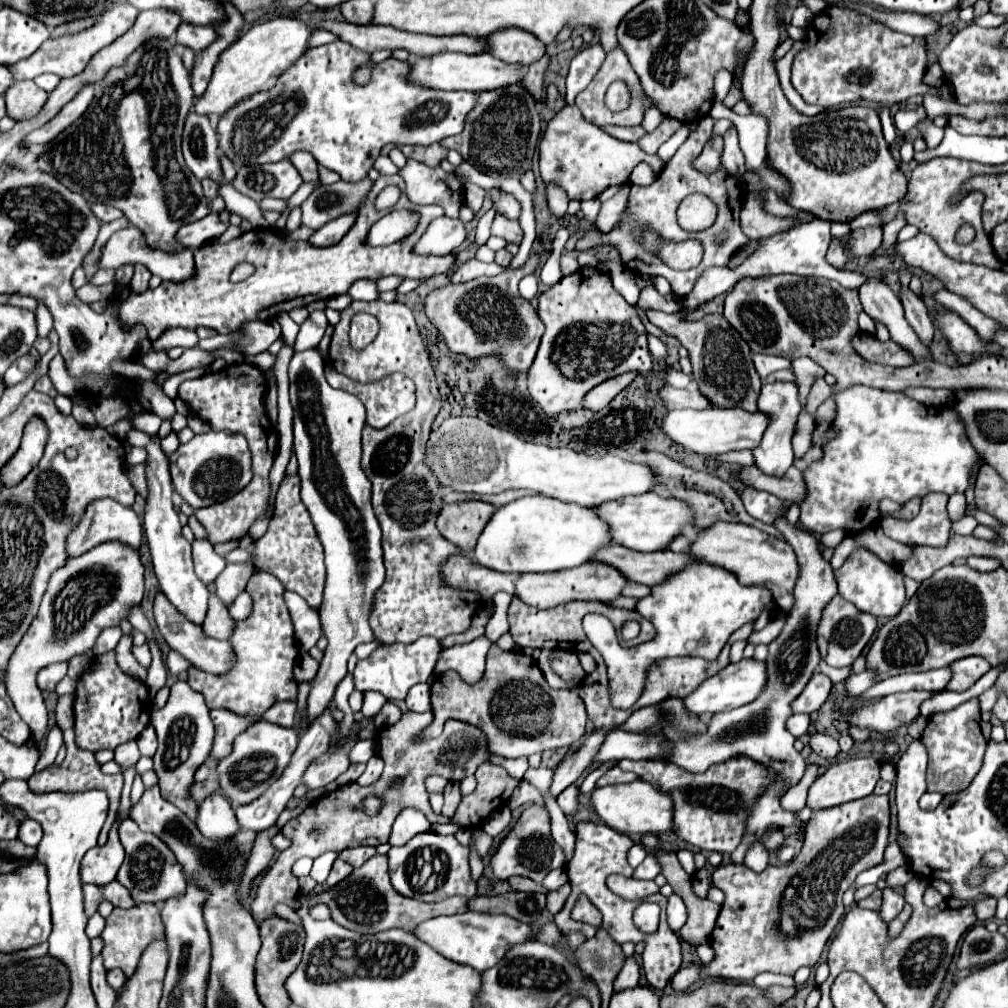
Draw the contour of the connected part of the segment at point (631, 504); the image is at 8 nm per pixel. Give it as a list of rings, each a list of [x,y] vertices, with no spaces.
[[[656,492],[604,502],[602,506],[598,506],[598,514],[610,524],[612,538],[616,544],[640,552],[666,550],[672,544],[672,540],[682,534],[682,528],[692,526],[696,520],[692,508],[688,508],[688,502],[682,502],[678,498],[662,498]]]

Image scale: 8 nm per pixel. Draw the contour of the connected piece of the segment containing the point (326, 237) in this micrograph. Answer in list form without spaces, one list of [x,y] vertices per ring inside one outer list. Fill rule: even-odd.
[[[357,213],[345,214],[328,223],[308,238],[317,247],[328,247],[337,244],[350,230],[356,220]]]

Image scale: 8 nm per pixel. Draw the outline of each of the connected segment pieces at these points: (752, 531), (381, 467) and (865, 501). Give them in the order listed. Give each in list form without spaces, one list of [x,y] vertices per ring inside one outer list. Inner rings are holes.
[[[716,522],[708,530],[700,532],[696,542],[690,548],[692,556],[698,562],[708,562],[714,566],[722,566],[732,570],[742,584],[758,584],[768,586],[772,590],[776,604],[788,612],[794,606],[794,584],[798,578],[798,562],[792,546],[786,540],[776,536],[764,534],[758,528],[746,524],[732,524],[732,522]]]
[[[352,302],[346,310],[340,312],[340,322],[334,326],[334,334],[332,334],[332,342],[330,342],[330,362],[332,366],[340,372],[346,374],[348,378],[362,382],[362,384],[370,384],[370,382],[378,382],[380,378],[386,378],[388,374],[394,372],[402,372],[408,378],[414,380],[416,384],[416,406],[396,418],[392,424],[388,424],[382,430],[370,430],[368,426],[362,432],[362,468],[366,472],[366,476],[372,482],[372,508],[376,518],[380,520],[382,526],[382,548],[384,548],[384,566],[386,566],[386,580],[380,586],[380,590],[376,590],[374,600],[372,600],[372,610],[368,616],[368,624],[374,630],[376,638],[380,640],[380,644],[394,644],[394,642],[404,642],[410,644],[414,640],[418,640],[420,636],[434,636],[438,640],[450,636],[450,634],[458,634],[470,628],[470,622],[474,618],[474,614],[480,610],[482,606],[482,596],[480,592],[474,590],[456,590],[452,586],[446,586],[442,582],[442,566],[450,556],[460,556],[462,550],[458,546],[452,546],[452,542],[448,542],[440,530],[436,530],[436,518],[442,510],[442,484],[438,482],[438,478],[428,470],[426,462],[424,462],[424,454],[426,454],[426,442],[432,434],[432,422],[438,416],[440,408],[442,408],[442,398],[440,398],[440,390],[436,384],[436,374],[434,374],[434,366],[430,360],[430,354],[422,342],[420,330],[416,326],[414,314],[408,306],[400,304],[400,302]],[[358,312],[368,312],[372,316],[378,318],[380,322],[380,332],[376,334],[376,338],[362,350],[356,350],[350,344],[348,338],[348,330],[350,330],[350,320],[354,314]]]
[[[850,386],[848,390],[834,392],[832,398],[836,402],[834,424],[838,438],[824,448],[824,458],[804,472],[808,498],[800,502],[800,526],[810,532],[826,534],[836,528],[846,528],[856,534],[878,522],[878,502],[882,498],[906,502],[930,492],[944,492],[948,496],[956,492],[964,494],[970,488],[970,472],[984,464],[974,452],[966,436],[966,426],[952,406],[942,406],[932,412],[932,408],[916,404],[916,400],[908,398],[904,392],[882,392],[866,386]]]

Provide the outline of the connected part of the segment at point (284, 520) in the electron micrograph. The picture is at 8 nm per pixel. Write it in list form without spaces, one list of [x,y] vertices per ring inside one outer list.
[[[286,474],[276,492],[276,510],[268,532],[254,544],[254,566],[276,576],[286,590],[300,594],[312,608],[320,608],[324,596],[324,550],[310,520],[306,506],[300,500],[300,476]]]

